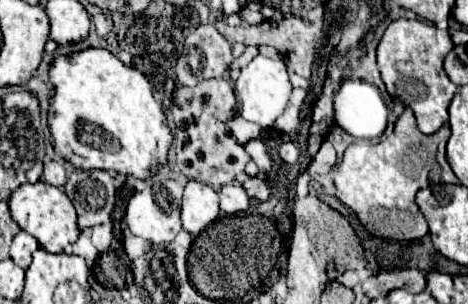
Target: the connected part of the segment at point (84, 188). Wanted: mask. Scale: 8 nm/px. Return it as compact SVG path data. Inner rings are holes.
M75 169L65 183L65 193L77 209L79 229L109 221L115 201L115 177L107 171Z

